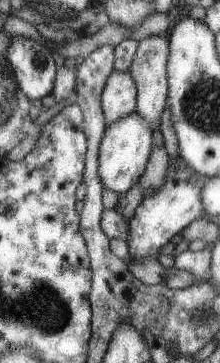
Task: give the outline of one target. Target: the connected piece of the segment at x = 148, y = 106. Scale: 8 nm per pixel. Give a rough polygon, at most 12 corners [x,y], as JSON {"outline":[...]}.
{"outline":[[138,40],[135,111],[155,129],[165,107],[167,41]]}

